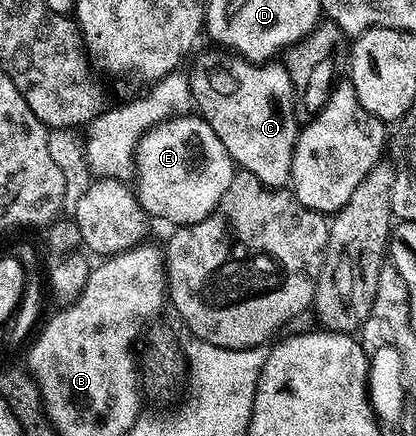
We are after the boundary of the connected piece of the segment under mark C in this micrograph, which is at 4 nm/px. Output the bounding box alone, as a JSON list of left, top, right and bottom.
[188,50,300,188]

